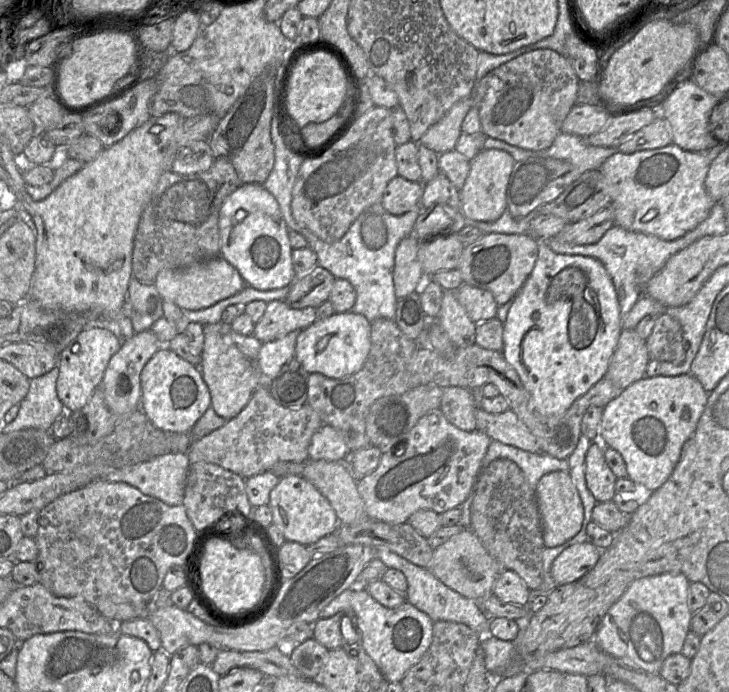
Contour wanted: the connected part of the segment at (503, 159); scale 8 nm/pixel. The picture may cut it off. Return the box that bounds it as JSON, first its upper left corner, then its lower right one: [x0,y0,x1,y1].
[459,149,515,222]

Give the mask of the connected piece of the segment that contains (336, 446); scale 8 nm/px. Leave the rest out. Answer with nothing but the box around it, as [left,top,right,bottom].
[308,425,350,463]

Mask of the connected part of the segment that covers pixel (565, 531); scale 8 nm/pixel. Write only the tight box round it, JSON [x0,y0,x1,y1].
[535,471,584,548]

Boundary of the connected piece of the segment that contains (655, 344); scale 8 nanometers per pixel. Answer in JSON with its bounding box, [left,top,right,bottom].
[646,313,686,365]

